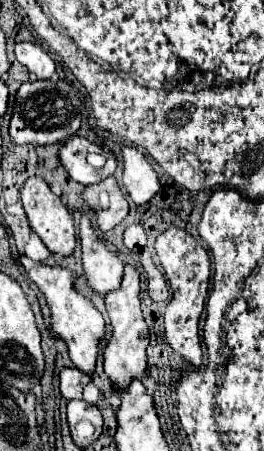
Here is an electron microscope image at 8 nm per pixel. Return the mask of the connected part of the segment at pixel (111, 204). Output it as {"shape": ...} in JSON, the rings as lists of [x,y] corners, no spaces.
{"shape":[[[109,176],[103,182],[97,182],[93,186],[87,186],[83,196],[85,196],[87,204],[95,210],[97,226],[103,232],[113,230],[129,214],[129,202],[113,176]]]}

